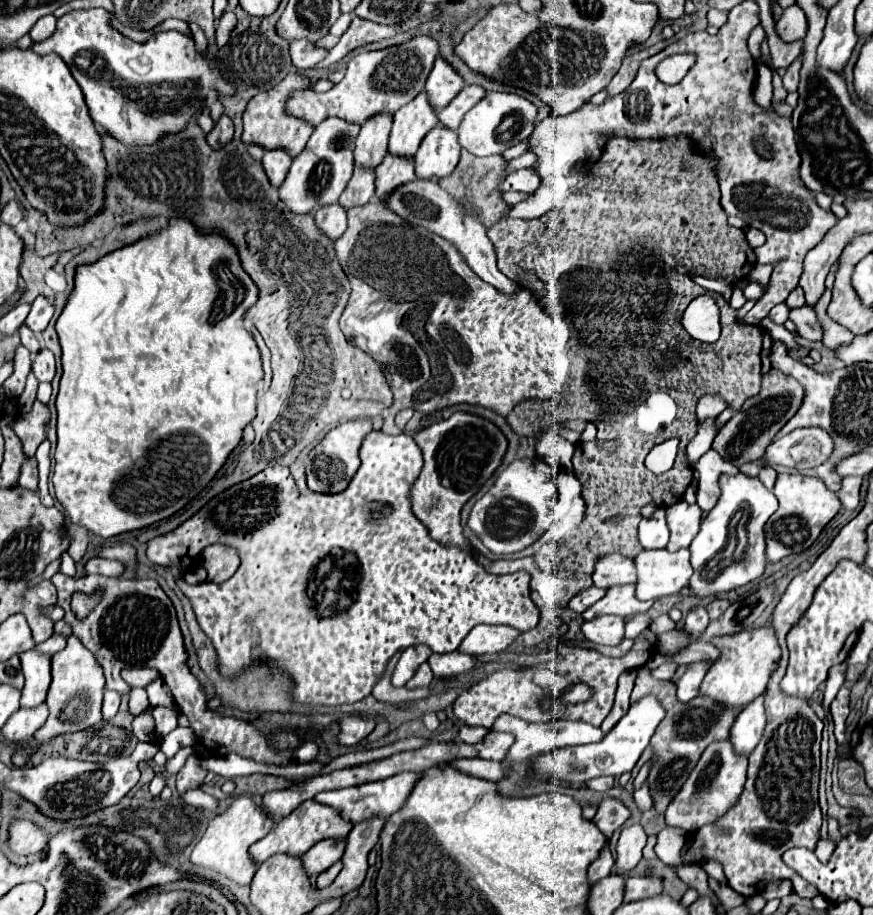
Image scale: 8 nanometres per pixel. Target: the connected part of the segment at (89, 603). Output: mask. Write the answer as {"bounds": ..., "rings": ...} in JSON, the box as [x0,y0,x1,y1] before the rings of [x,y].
{"bounds":[72,594,100,618],"rings":[[[74,594],[72,598],[72,608],[76,610],[76,614],[80,614],[80,618],[84,618],[92,606],[96,606],[96,598],[100,598],[100,594],[94,596],[86,596],[86,594]]]}

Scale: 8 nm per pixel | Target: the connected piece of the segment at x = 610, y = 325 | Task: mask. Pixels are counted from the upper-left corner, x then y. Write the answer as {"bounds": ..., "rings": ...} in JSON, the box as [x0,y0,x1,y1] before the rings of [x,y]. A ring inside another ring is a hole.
{"bounds":[488,136,766,606],"rings":[[[606,136],[604,138],[604,148],[600,152],[598,158],[584,158],[580,160],[572,170],[572,180],[578,180],[578,184],[570,190],[572,194],[568,196],[566,202],[562,202],[560,206],[552,208],[550,212],[546,212],[540,218],[534,220],[514,220],[514,218],[504,218],[500,222],[496,222],[494,226],[490,226],[488,230],[488,238],[492,240],[494,248],[496,248],[496,256],[498,260],[510,260],[512,254],[512,242],[514,242],[514,254],[516,254],[516,264],[518,264],[518,274],[516,276],[526,276],[526,272],[530,274],[550,274],[556,276],[560,290],[562,290],[562,306],[566,310],[566,324],[570,328],[570,366],[568,366],[568,384],[566,390],[562,392],[562,400],[564,400],[564,408],[568,408],[568,420],[572,418],[580,418],[586,422],[594,422],[598,428],[598,436],[594,442],[580,442],[576,446],[576,454],[574,454],[574,474],[582,484],[582,498],[586,504],[586,512],[584,512],[584,520],[582,526],[578,530],[578,534],[574,538],[570,538],[568,542],[560,542],[558,544],[558,552],[556,552],[556,572],[564,578],[566,584],[560,596],[560,606],[566,606],[570,602],[570,598],[574,598],[576,592],[586,590],[592,586],[592,570],[596,560],[602,554],[610,554],[610,552],[622,552],[630,558],[636,558],[642,552],[642,546],[638,542],[638,522],[640,522],[640,508],[648,502],[654,502],[656,506],[672,506],[678,500],[682,500],[684,490],[688,488],[688,484],[692,482],[692,466],[686,460],[686,444],[696,436],[696,402],[702,394],[720,394],[730,408],[738,410],[748,398],[756,396],[760,392],[760,384],[762,384],[762,344],[766,338],[766,330],[758,328],[758,326],[744,326],[742,322],[736,320],[736,312],[730,308],[730,304],[716,292],[708,292],[704,288],[700,288],[698,284],[692,282],[692,274],[702,274],[706,278],[712,280],[724,280],[728,284],[732,284],[730,278],[720,278],[720,276],[746,276],[750,272],[750,258],[756,260],[754,250],[750,248],[744,230],[732,228],[726,224],[726,212],[720,206],[720,188],[718,188],[718,178],[716,178],[716,156],[706,154],[702,150],[696,150],[696,142],[688,136],[670,136],[670,138],[658,138],[658,140],[644,140],[644,138],[620,138],[620,136]],[[680,162],[692,162],[692,170],[680,170]],[[700,294],[710,294],[716,304],[720,306],[720,320],[722,320],[722,334],[714,344],[706,344],[700,340],[694,340],[688,336],[688,332],[682,328],[680,324],[680,314],[686,310],[686,306]],[[668,438],[678,438],[680,440],[680,448],[678,448],[678,456],[674,462],[674,468],[668,470],[662,476],[654,476],[650,470],[646,470],[644,466],[644,458],[646,454],[660,442],[668,440]],[[602,440],[616,440],[618,448],[614,452],[606,452],[598,446],[598,442]]]}

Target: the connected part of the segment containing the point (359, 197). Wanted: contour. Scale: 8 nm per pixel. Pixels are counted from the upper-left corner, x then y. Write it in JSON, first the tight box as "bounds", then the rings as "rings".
{"bounds":[340,168,374,210],"rings":[[[356,168],[354,176],[350,178],[346,190],[340,196],[340,206],[350,210],[354,206],[366,204],[372,198],[372,174],[374,174],[374,170]]]}

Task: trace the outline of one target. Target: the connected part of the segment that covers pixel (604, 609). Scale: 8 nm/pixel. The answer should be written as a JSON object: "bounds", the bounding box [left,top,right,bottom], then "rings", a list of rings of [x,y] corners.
{"bounds":[582,584,654,620],"rings":[[[632,584],[614,586],[606,592],[606,596],[602,600],[598,600],[588,610],[584,610],[582,618],[592,620],[592,618],[604,616],[604,614],[616,614],[616,616],[628,618],[628,616],[634,616],[634,614],[640,614],[640,612],[648,612],[652,604],[654,604],[654,600],[648,600],[648,602],[638,600]]]}

